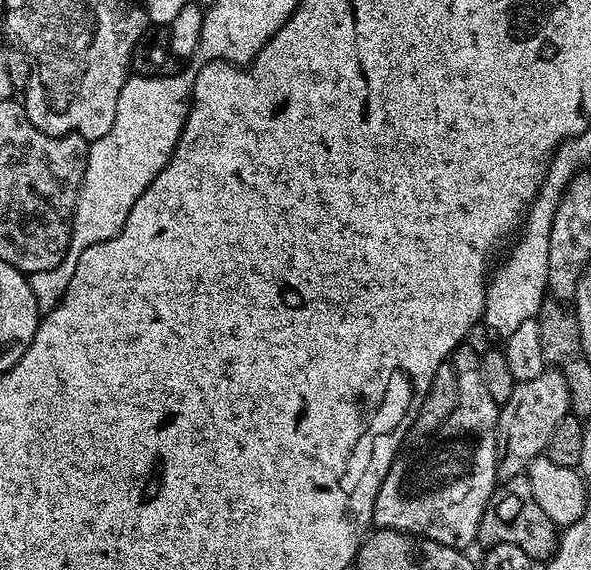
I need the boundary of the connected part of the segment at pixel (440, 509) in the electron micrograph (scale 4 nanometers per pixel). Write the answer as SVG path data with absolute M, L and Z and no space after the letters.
M462 344L454 351L452 365L458 374L456 408L452 408L452 416L444 420L436 437L425 447L426 454L394 459L386 479L380 484L380 492L376 492L375 527L431 538L434 542L461 551L470 548L466 546L475 545L484 508L500 482L500 406L492 400L480 376L479 357L479 351L474 351L470 344Z

